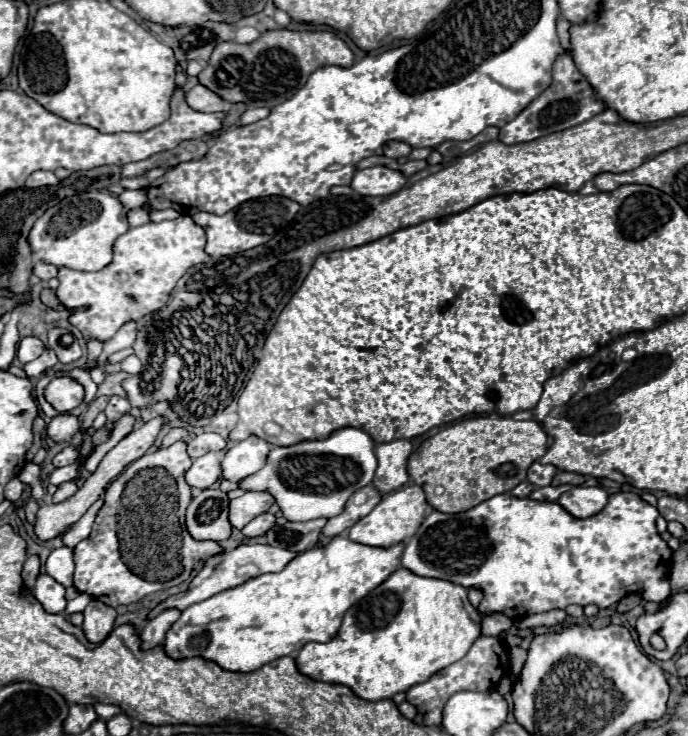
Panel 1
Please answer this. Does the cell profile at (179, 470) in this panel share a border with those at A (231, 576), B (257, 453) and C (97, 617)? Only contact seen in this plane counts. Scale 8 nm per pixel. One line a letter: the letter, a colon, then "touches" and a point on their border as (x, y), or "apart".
A: touches (213, 553)
B: apart
C: touches (104, 602)

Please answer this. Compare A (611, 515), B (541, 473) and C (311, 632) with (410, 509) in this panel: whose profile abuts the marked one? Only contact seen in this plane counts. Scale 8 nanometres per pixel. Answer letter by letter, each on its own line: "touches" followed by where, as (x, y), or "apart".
A: touches (418, 526)
B: apart
C: touches (372, 545)

